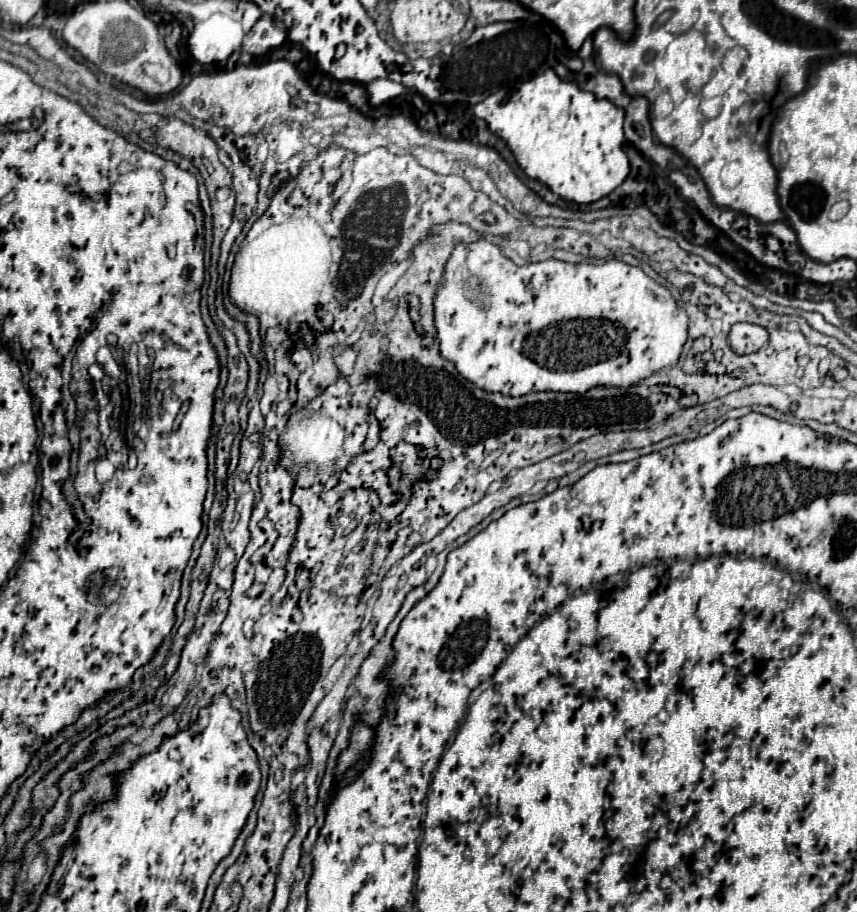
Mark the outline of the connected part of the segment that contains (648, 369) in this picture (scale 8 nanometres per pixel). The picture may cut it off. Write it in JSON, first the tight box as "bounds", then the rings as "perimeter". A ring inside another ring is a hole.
{"bounds":[434,240,688,398],"perimeter":[[[478,240],[472,244],[460,242],[454,246],[454,250],[448,258],[442,278],[444,278],[444,282],[434,296],[434,326],[436,326],[436,336],[440,342],[440,356],[450,360],[466,380],[470,380],[472,384],[476,384],[478,388],[482,388],[486,392],[500,392],[504,396],[518,398],[518,396],[526,396],[526,394],[542,392],[542,390],[584,394],[586,390],[590,390],[594,386],[632,386],[666,366],[674,366],[682,354],[682,346],[684,346],[686,338],[688,338],[686,310],[676,304],[670,290],[660,286],[650,276],[646,276],[642,272],[642,268],[624,264],[614,258],[606,260],[602,264],[570,264],[570,262],[550,258],[544,262],[516,266],[508,256],[504,256],[500,246],[496,246],[492,242],[486,242],[486,240]]]}

